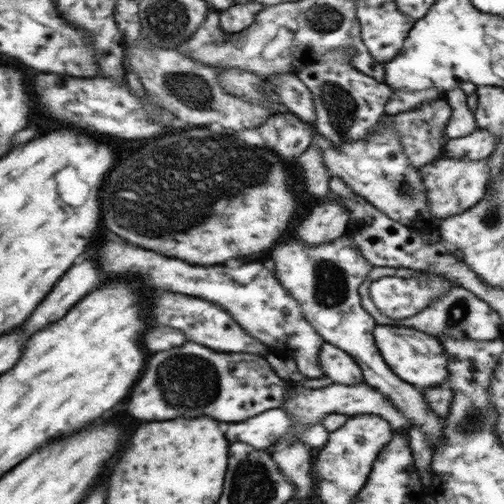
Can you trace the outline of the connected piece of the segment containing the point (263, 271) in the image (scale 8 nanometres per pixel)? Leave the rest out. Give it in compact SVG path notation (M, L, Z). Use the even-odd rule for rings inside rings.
M104 240L98 246L98 260L101 270L112 274L132 274L142 276L148 286L164 288L170 292L188 294L194 298L204 298L224 306L258 341L270 346L274 351L294 358L298 371L306 379L322 379L324 372L318 363L318 354L324 344L324 337L314 330L302 314L300 304L282 286L275 272L268 270L264 264L252 262L240 268L226 266L192 266L184 260L164 258L152 250L132 248L130 244L120 244L114 240Z

